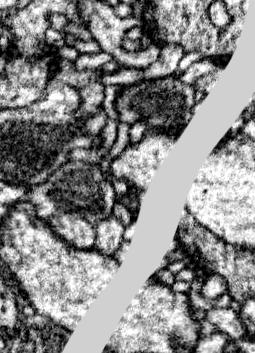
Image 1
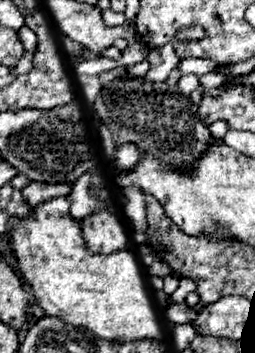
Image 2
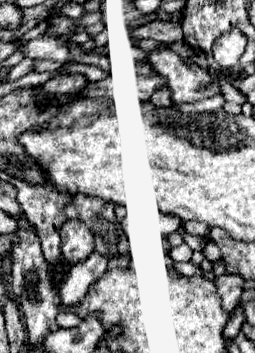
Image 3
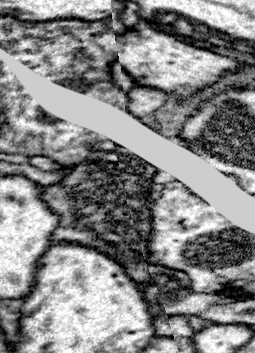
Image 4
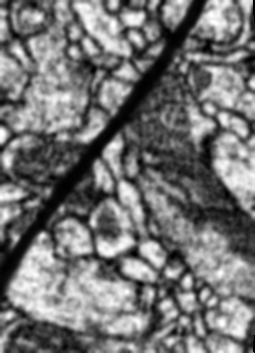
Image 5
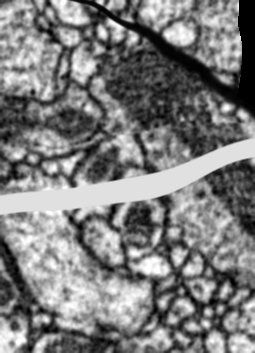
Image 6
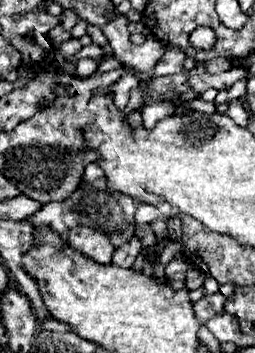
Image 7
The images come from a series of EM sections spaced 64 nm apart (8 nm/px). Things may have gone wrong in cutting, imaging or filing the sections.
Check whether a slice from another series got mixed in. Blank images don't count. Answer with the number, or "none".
4

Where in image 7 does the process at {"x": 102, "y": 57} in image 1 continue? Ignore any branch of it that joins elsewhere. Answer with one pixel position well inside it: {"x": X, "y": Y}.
{"x": 84, "y": 68}

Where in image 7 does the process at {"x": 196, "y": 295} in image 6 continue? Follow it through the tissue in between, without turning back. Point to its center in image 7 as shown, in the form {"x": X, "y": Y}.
{"x": 224, "y": 327}

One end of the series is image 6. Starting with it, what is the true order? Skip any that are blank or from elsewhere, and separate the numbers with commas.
6, 5, 2, 1, 7, 3

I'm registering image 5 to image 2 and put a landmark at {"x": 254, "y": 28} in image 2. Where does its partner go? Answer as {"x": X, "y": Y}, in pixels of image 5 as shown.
{"x": 239, "y": 6}

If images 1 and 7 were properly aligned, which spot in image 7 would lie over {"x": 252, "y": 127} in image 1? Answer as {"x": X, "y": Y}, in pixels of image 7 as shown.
{"x": 229, "y": 113}

